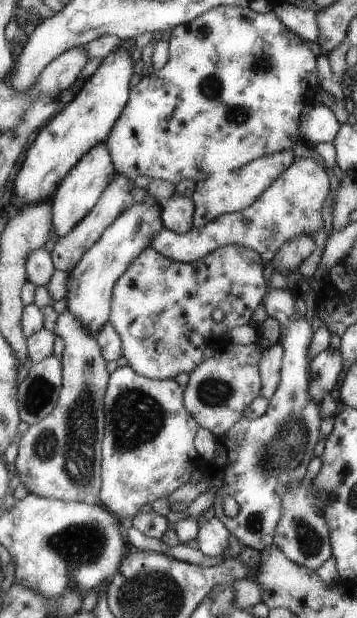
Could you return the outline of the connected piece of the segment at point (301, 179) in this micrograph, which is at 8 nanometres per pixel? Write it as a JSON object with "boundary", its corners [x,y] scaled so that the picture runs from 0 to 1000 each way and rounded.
{"boundary":[[[826,256],[815,267],[700,333],[686,335],[678,341],[613,348],[611,353],[594,354],[591,359],[574,361],[566,367],[538,367],[513,379],[496,379],[457,369],[423,387],[417,398],[431,401],[451,414],[485,424],[555,424],[613,400],[655,395],[709,403],[723,413],[734,414],[739,424],[751,424],[770,416],[779,403],[801,392],[815,390],[818,385],[857,379],[877,387],[880,374],[896,371],[896,364],[902,364],[896,332],[902,332],[908,319],[919,316],[919,299],[924,296],[919,296],[919,286],[913,286],[902,270],[891,270],[880,261],[868,261],[868,256]]]}

